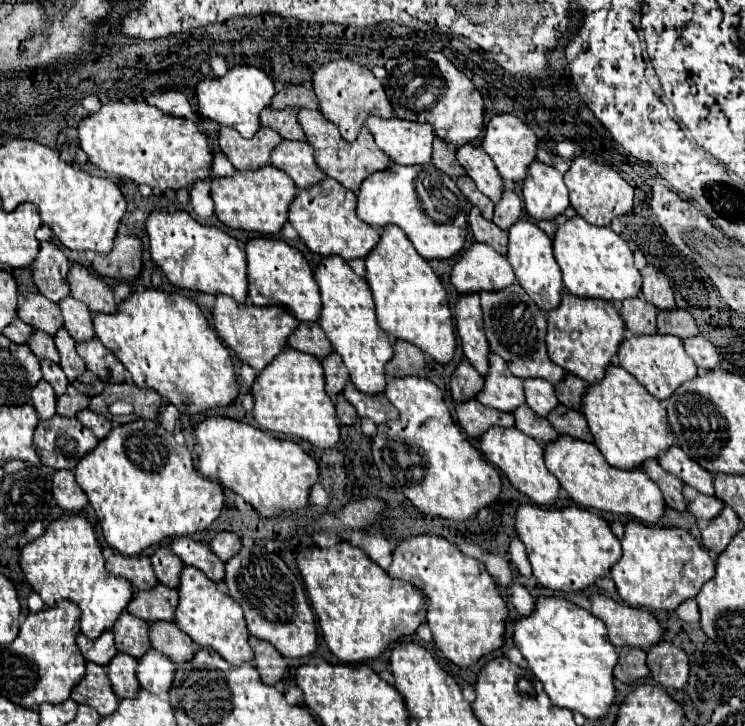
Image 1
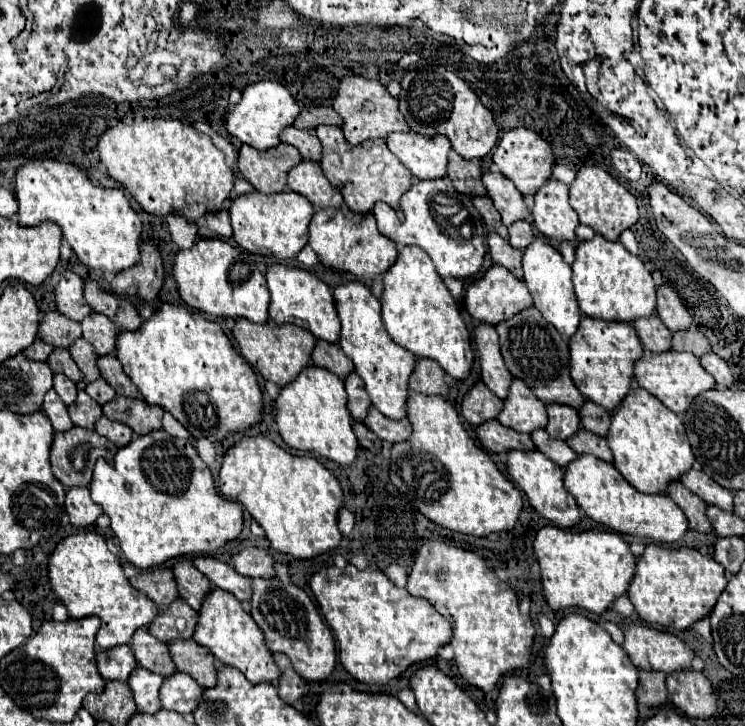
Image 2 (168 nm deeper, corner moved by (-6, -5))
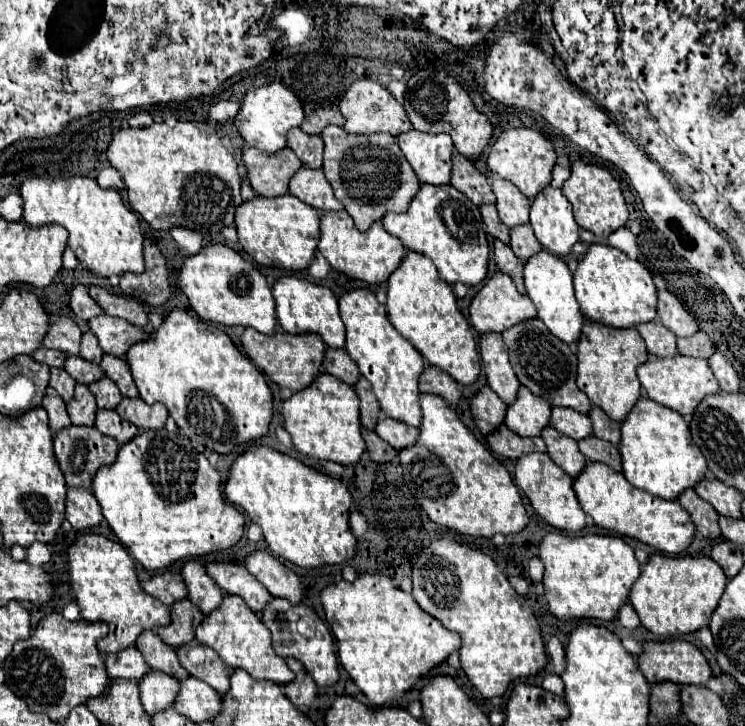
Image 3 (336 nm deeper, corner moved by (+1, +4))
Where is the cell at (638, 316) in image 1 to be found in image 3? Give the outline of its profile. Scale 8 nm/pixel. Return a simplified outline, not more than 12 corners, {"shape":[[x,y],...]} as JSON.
{"shape":[[657,320],[639,324],[649,354],[677,354],[675,334]]}

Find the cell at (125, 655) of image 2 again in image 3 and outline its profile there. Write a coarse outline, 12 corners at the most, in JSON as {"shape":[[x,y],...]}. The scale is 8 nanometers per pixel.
{"shape":[[137,648],[105,656],[109,678],[139,680],[149,672]]}

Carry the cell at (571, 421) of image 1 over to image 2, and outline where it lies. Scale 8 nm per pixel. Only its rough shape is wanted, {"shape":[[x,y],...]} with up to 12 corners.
{"shape":[[582,429],[568,445],[578,455],[594,455],[606,463],[614,455],[606,439]]}

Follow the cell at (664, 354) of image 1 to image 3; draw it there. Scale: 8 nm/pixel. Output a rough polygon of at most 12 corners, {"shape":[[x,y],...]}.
{"shape":[[651,356],[637,368],[647,398],[691,414],[719,390],[703,358]]}

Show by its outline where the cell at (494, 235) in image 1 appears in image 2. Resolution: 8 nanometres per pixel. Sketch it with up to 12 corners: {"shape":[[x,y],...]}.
{"shape":[[498,233],[488,235],[496,265],[522,279],[522,251]]}

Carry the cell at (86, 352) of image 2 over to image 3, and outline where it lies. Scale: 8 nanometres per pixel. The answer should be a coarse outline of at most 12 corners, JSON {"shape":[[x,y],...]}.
{"shape":[[89,330],[81,336],[83,360],[101,362],[101,348]]}

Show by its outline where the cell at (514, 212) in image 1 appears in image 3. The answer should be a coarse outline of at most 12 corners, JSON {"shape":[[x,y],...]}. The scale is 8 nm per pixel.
{"shape":[[531,224],[511,228],[509,246],[521,260],[541,250]]}

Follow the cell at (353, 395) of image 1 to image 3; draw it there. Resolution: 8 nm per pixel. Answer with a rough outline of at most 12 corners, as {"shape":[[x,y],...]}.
{"shape":[[379,418],[375,432],[395,450],[415,444],[417,428]]}

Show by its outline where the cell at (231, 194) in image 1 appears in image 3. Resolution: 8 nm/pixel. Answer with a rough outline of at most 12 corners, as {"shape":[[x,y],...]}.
{"shape":[[291,194],[237,208],[239,244],[257,264],[305,270],[319,212]]}

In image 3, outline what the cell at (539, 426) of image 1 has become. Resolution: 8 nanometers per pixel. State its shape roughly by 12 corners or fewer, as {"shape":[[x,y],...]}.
{"shape":[[543,428],[551,460],[573,478],[585,466],[577,442]]}

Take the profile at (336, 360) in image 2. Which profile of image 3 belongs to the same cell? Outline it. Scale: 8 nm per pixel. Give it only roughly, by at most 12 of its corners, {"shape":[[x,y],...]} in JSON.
{"shape":[[343,348],[325,350],[323,372],[353,386],[361,376]]}

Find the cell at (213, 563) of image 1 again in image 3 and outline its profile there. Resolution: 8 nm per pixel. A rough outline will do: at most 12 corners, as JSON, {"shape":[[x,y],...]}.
{"shape":[[207,562],[221,590],[241,596],[259,612],[267,588],[243,564]]}

